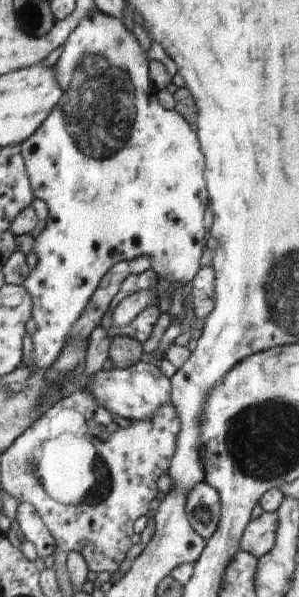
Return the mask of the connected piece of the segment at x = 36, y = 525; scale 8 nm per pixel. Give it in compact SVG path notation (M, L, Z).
M22 502L17 508L16 519L24 539L34 544L37 557L44 560L48 555L53 555L57 547L53 541L52 534L43 524L32 504Z

